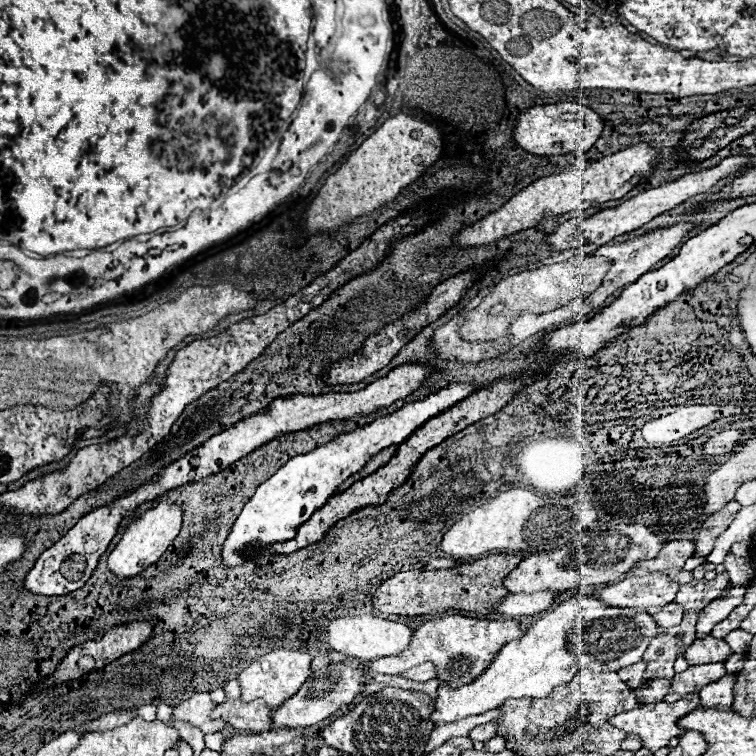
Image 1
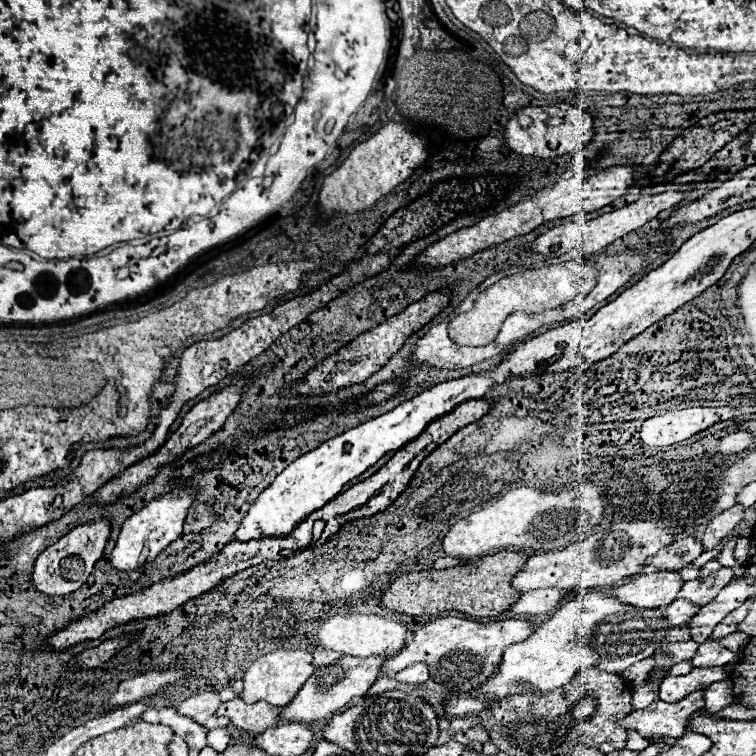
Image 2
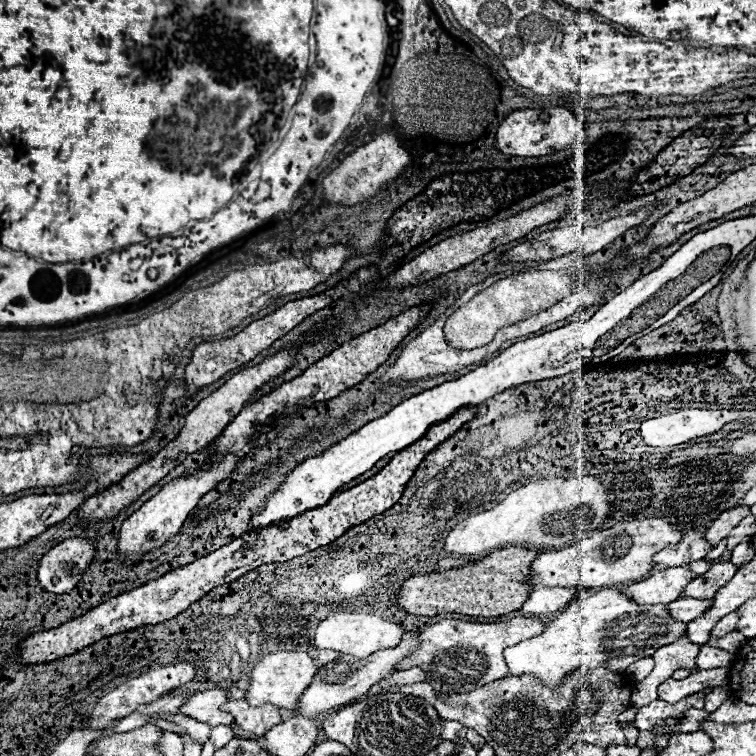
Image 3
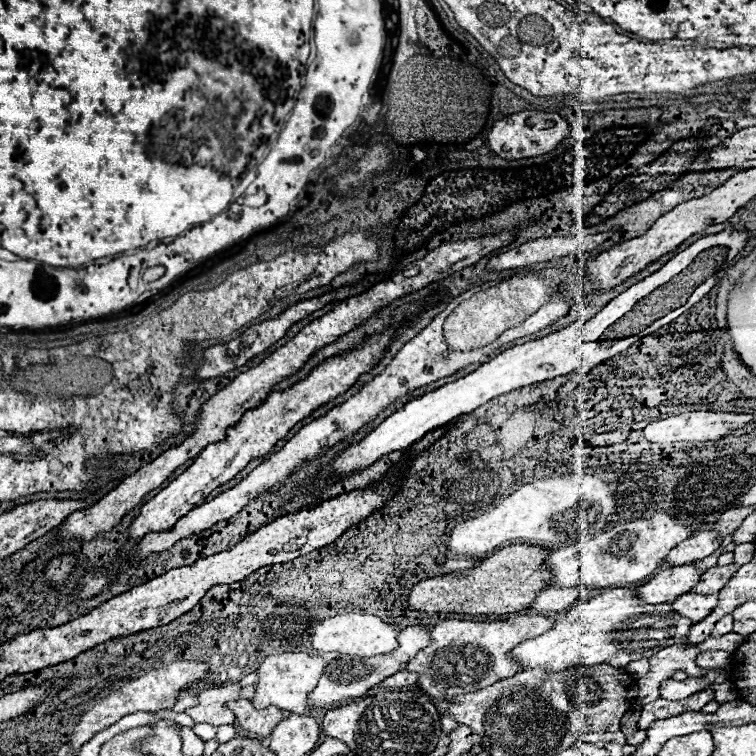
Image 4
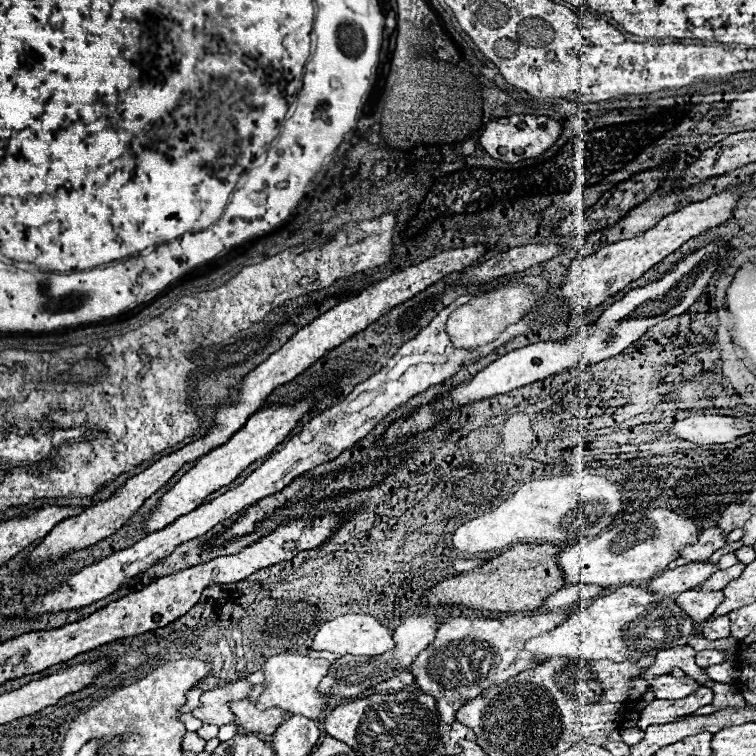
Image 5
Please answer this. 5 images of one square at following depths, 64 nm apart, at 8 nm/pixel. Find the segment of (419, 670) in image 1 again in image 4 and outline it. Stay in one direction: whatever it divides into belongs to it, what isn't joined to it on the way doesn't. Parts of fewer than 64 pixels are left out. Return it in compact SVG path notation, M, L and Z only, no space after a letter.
M402 670L402 672L396 672L394 676L386 678L380 686L384 686L384 688L410 688L410 686L414 686L418 682L418 678L420 676L416 672Z

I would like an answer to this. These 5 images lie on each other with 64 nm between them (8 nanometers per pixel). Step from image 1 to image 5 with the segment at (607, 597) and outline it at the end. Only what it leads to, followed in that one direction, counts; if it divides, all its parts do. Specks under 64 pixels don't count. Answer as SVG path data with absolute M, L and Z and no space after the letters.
M690 562L684 566L676 566L672 570L664 570L658 578L648 584L652 600L676 598L678 594L698 588L704 580L708 580L718 570L716 564L710 562Z

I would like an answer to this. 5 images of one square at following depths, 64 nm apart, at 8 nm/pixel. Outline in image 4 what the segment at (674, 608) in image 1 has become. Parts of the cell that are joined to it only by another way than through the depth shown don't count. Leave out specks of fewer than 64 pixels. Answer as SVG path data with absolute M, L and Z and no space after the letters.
M682 594L680 598L676 598L672 602L672 610L676 610L678 614L682 614L684 618L692 620L692 622L700 622L702 618L706 618L714 606L718 602L716 594L708 594L708 596L700 596L700 594Z

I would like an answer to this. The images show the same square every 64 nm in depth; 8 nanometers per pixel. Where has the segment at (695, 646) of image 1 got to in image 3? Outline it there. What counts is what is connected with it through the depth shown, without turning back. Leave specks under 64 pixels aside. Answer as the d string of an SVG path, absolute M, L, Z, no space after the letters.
M708 644L700 646L700 654L696 658L696 668L728 668L734 660L734 654L720 650L720 648L712 648Z

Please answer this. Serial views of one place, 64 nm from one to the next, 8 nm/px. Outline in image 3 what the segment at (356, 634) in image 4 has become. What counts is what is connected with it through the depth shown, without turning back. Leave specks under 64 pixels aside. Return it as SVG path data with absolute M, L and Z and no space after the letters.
M342 612L332 614L326 620L322 620L316 628L316 648L336 650L340 654L350 654L356 658L368 658L376 650L384 648L396 648L402 640L402 626L388 622L382 616L376 614L356 614L356 612Z

